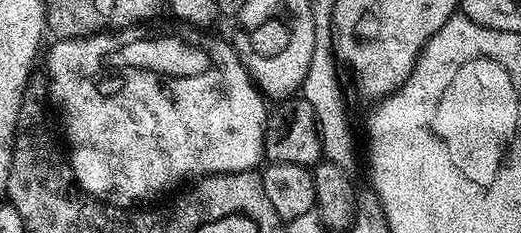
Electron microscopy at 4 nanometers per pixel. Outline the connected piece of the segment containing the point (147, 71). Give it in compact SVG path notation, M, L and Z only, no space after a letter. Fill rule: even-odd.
M133 27L123 31L94 33L91 37L66 37L53 40L48 49L48 97L60 116L60 125L64 128L64 137L72 148L70 164L80 188L84 192L105 201L108 205L132 207L144 203L147 197L156 197L163 189L172 189L179 181L187 177L199 179L212 177L215 173L237 173L247 169L256 169L264 157L264 123L270 112L266 98L256 87L256 82L244 68L240 55L231 44L215 41L208 37L204 42L196 41L191 45L180 37L148 37L147 28Z

